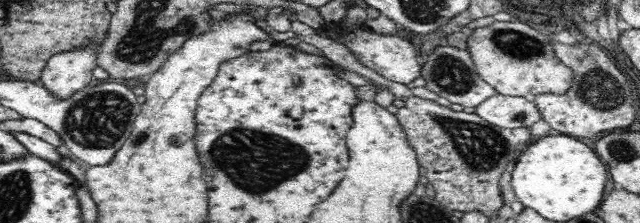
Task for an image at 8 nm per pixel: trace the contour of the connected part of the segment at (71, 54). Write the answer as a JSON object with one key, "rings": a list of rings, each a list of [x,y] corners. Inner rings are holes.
{"rings":[[[90,42],[78,50],[54,54],[44,65],[39,83],[56,98],[70,98],[84,90],[94,83],[92,70],[97,66],[98,46],[99,42]]]}

